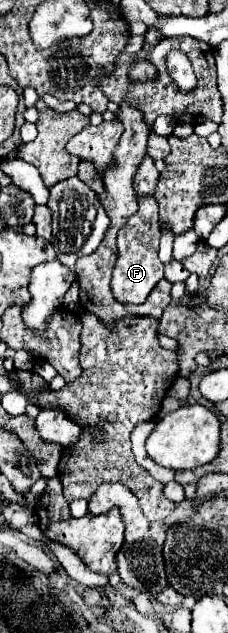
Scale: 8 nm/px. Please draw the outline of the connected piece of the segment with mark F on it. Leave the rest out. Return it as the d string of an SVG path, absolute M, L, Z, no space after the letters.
M137 197L139 201L139 211L131 217L131 221L125 225L125 229L119 231L117 237L117 247L119 247L119 257L113 267L113 279L111 279L111 291L113 297L119 303L145 303L147 295L153 291L153 287L163 279L163 263L157 257L159 251L159 205L155 197Z

